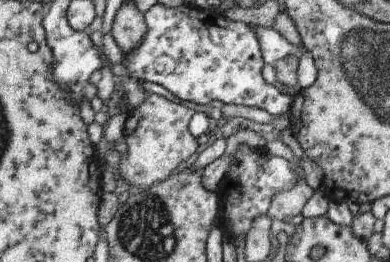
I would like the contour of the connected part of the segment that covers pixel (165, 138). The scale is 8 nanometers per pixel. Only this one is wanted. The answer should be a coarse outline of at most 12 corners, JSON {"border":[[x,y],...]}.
{"border":[[146,93],[127,113],[120,179],[163,181],[198,147],[192,109]]}

